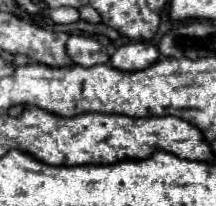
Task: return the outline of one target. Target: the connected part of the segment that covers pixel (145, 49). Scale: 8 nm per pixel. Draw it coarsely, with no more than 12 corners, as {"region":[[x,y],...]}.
{"region":[[133,41],[115,49],[111,65],[139,71],[159,59],[153,43]]}

